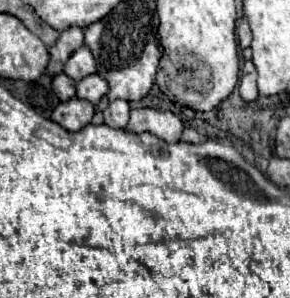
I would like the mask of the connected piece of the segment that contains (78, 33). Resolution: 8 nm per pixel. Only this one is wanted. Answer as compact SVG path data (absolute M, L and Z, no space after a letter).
M69 27L61 33L59 41L49 49L51 53L51 61L47 65L47 75L55 77L63 71L63 65L67 63L67 59L79 49L83 47L83 29L81 27Z

